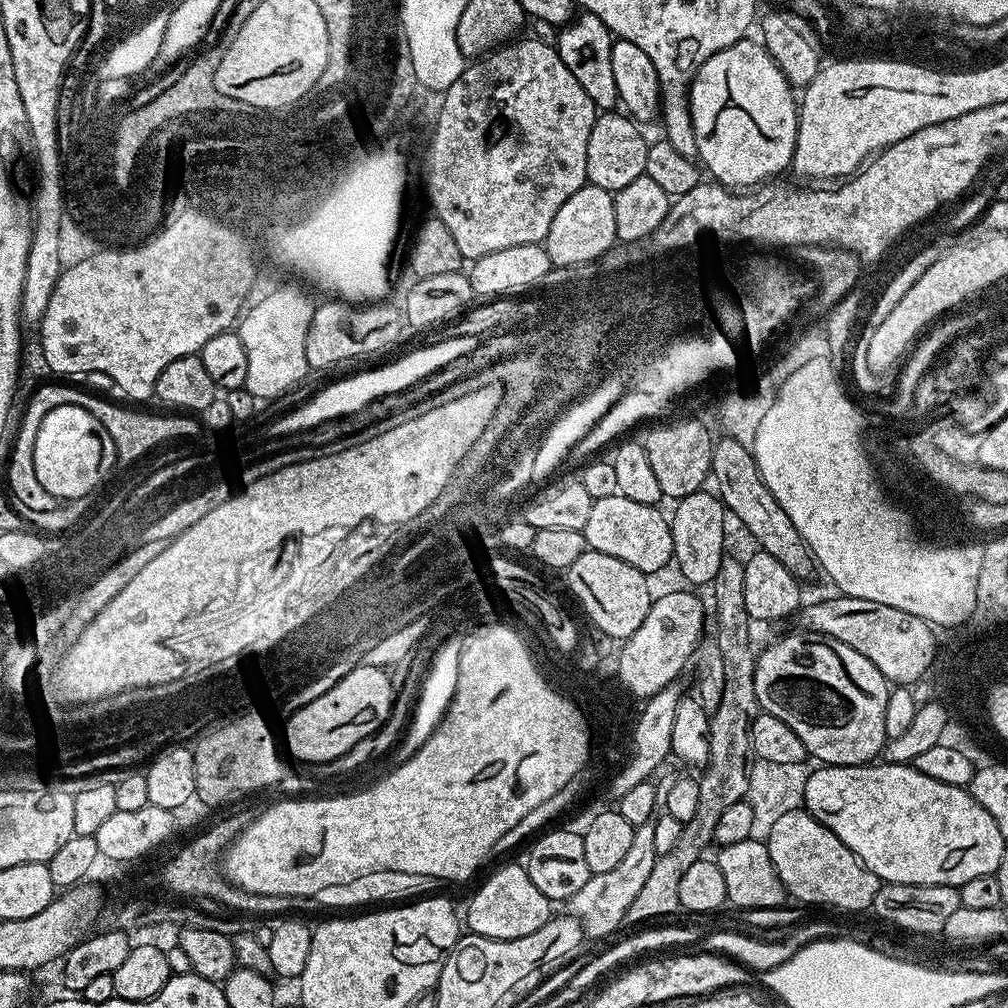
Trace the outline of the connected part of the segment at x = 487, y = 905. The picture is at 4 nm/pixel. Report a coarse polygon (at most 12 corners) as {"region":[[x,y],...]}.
{"region":[[523,863],[468,904],[469,933],[513,940],[554,915]]}

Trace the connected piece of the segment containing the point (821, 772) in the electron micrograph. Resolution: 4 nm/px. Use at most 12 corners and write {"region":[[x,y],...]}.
{"region":[[911,764],[816,766],[803,807],[881,882],[951,888],[1006,841]]}

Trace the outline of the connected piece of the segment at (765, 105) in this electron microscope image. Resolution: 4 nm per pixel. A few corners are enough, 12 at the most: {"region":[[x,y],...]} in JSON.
{"region":[[763,43],[690,85],[699,159],[748,190],[796,149],[798,100]]}

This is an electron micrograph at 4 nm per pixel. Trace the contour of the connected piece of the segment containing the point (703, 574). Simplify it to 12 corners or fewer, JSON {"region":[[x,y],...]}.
{"region":[[701,490],[670,512],[675,567],[711,585],[726,555],[719,495]]}

